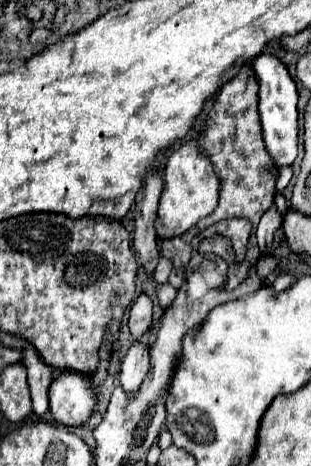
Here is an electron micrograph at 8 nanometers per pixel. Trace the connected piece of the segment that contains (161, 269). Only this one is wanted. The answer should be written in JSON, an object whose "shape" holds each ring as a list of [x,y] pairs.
{"shape":[[[159,258],[159,266],[157,266],[155,274],[153,274],[155,280],[161,282],[161,284],[165,284],[167,278],[169,278],[169,274],[171,274],[171,262],[167,258]]]}

